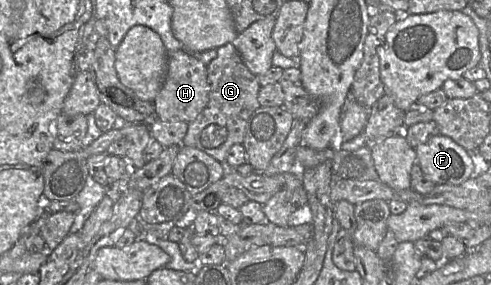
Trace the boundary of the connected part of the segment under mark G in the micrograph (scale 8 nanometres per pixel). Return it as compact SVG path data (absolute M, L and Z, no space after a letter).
M232 43L217 48L217 56L207 65L207 79L210 85L209 101L199 115L188 123L182 145L197 148L225 164L230 147L244 141L247 121L260 106L258 93L261 86Z

